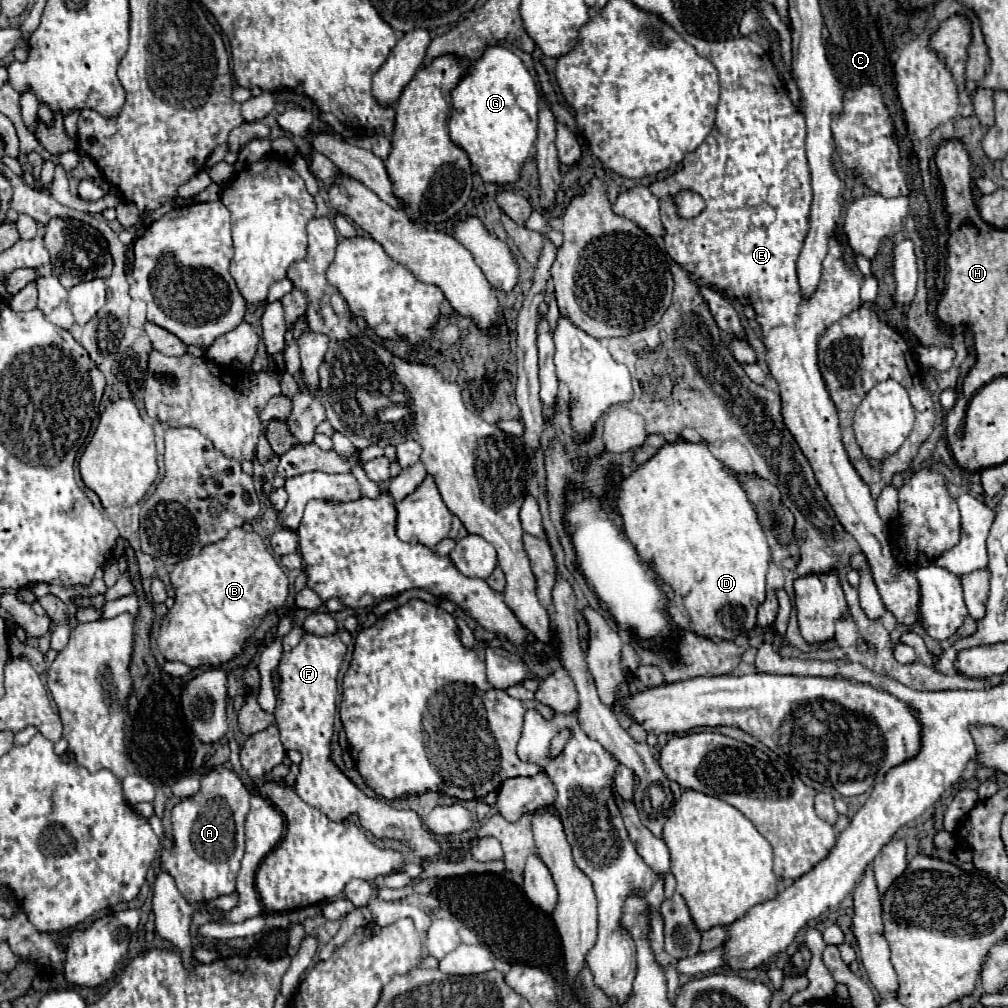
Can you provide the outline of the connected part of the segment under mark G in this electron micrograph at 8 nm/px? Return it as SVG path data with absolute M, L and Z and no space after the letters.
M488 45L452 89L454 111L450 117L450 139L466 151L480 177L490 183L512 183L536 141L538 91L518 55L502 45Z

